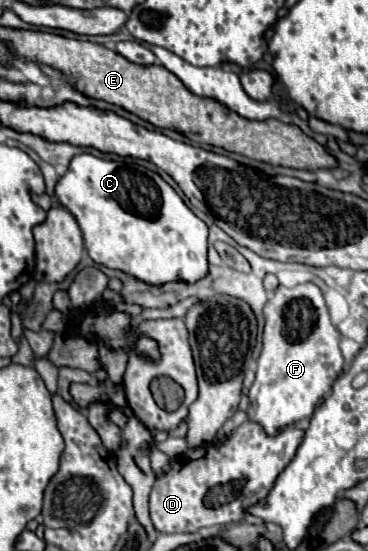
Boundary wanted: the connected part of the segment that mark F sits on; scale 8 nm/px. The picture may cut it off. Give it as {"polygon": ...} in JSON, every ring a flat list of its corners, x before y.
{"polygon":[[313,283,293,289,279,285,267,301,263,315,263,349,257,359,255,381,249,389,247,419,261,425,269,437,275,437,285,427,305,423,313,415,331,383,343,371,343,355,339,351,341,335,329,319,319,287]]}

